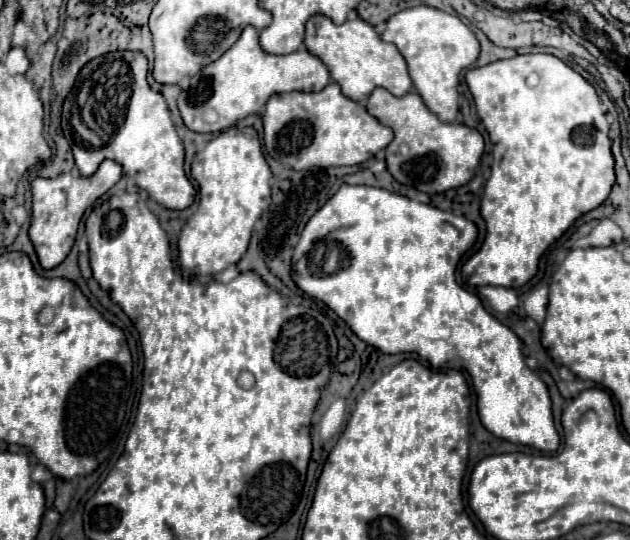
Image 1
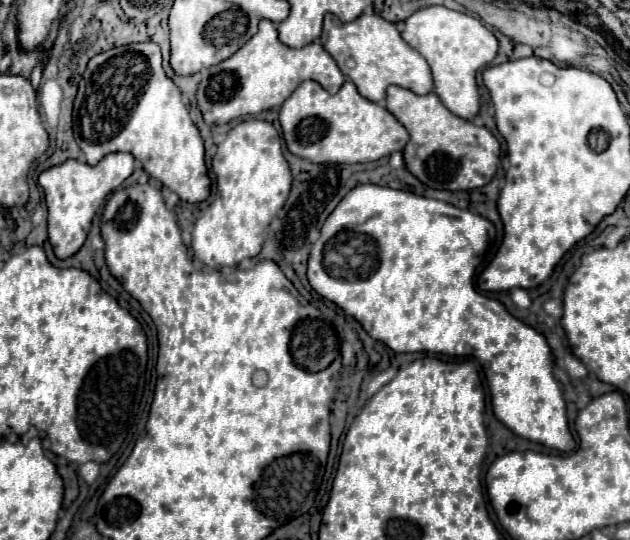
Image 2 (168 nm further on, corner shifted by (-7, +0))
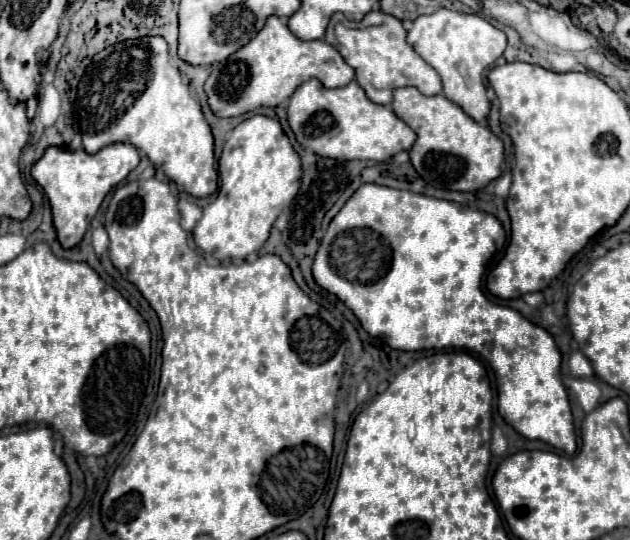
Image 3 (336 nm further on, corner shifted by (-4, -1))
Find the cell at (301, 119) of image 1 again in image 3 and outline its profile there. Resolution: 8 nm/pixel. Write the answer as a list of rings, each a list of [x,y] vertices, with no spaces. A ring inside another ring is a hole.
[[[317,79],[305,81],[289,99],[287,121],[301,147],[339,161],[387,161],[399,151],[407,151],[415,141],[411,127],[389,105],[369,101],[355,81],[339,89],[325,89]]]

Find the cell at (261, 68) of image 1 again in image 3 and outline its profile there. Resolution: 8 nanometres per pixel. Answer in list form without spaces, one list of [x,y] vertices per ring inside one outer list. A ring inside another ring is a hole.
[[[271,15],[265,27],[245,47],[235,51],[229,59],[211,65],[211,75],[203,89],[209,107],[217,117],[237,117],[257,107],[277,107],[285,103],[303,81],[313,77],[327,89],[337,89],[353,81],[355,71],[343,61],[335,47],[321,39],[301,41],[279,17]]]

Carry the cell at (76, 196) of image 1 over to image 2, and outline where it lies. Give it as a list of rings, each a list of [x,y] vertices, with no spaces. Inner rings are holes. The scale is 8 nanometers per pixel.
[[[128,152],[106,154],[96,166],[82,164],[78,160],[66,160],[58,166],[44,170],[38,176],[38,184],[44,188],[48,206],[48,240],[58,258],[70,258],[76,254],[92,226],[92,218],[104,204],[104,198],[120,186],[134,172],[134,156]]]

